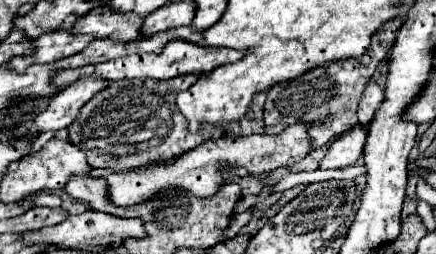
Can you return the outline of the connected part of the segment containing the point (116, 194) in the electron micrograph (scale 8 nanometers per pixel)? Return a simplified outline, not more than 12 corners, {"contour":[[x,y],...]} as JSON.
{"contour":[[308,126],[208,140],[108,176],[128,208],[158,192],[214,196],[230,168],[268,174],[310,152]]}

